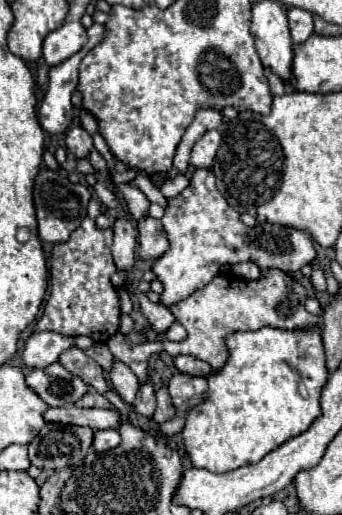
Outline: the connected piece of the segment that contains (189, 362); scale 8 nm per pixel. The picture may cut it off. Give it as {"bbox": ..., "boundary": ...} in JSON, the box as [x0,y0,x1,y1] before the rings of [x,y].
{"bbox":[173,355,213,377],"boundary":[[[177,355],[177,357],[173,357],[173,363],[175,363],[175,367],[181,373],[189,373],[189,375],[203,375],[203,377],[207,377],[207,375],[213,373],[211,365],[203,363],[201,359],[197,359],[193,355]]]}

